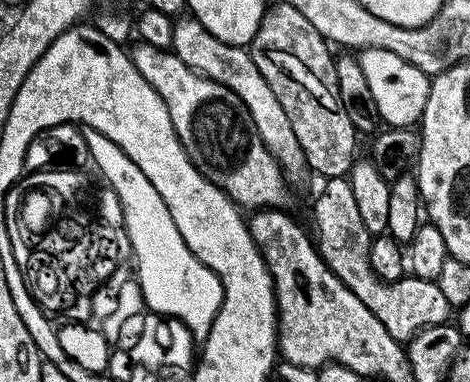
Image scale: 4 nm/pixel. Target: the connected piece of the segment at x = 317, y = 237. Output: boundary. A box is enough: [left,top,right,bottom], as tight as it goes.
[312,177,452,343]

